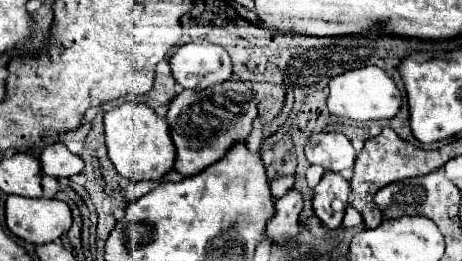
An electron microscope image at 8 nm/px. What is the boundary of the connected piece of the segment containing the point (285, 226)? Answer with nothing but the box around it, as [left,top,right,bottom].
[266,188,302,242]

